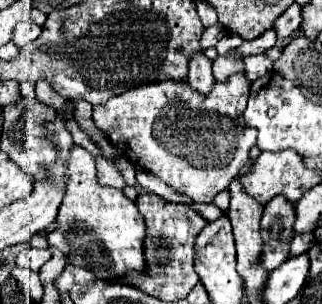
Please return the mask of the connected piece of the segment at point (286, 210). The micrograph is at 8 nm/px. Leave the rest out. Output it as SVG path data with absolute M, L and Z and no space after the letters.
M276 195L270 203L266 203L262 221L260 221L260 233L266 245L276 247L282 241L290 241L292 225L296 219L294 203L288 201L284 195Z

